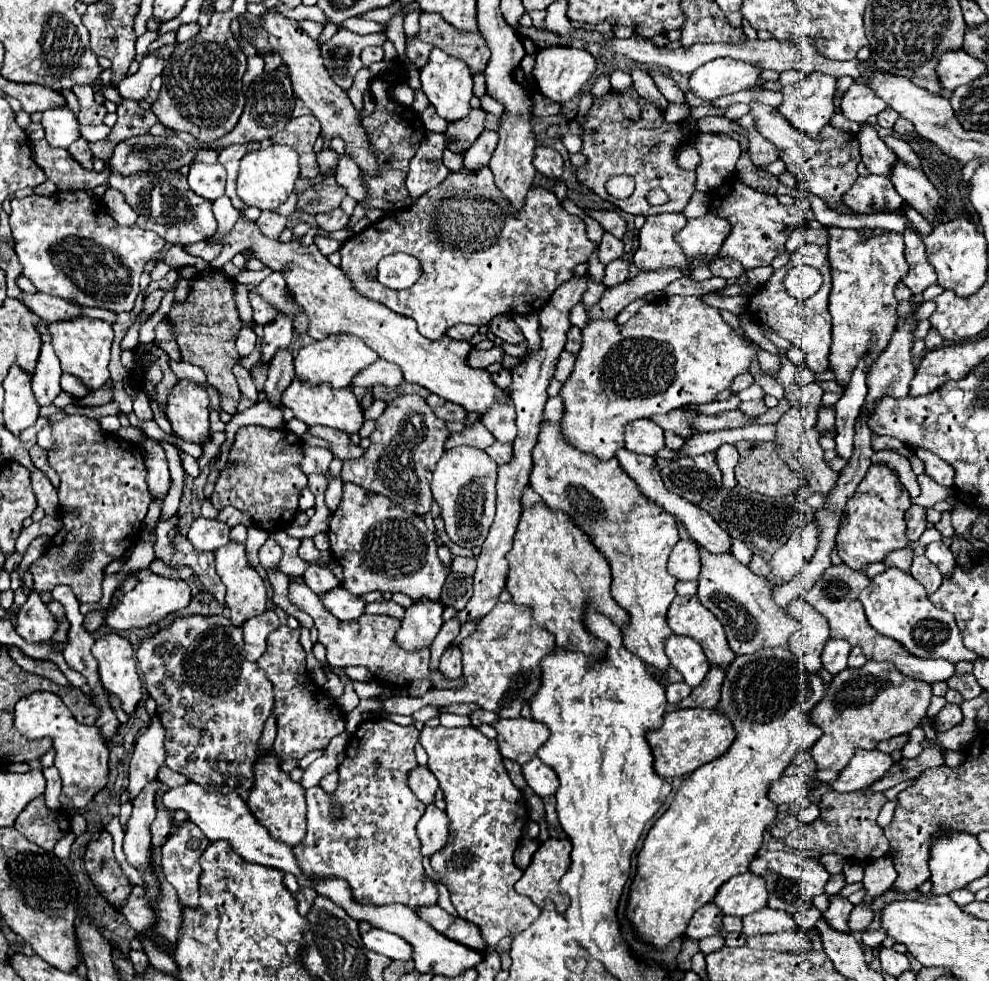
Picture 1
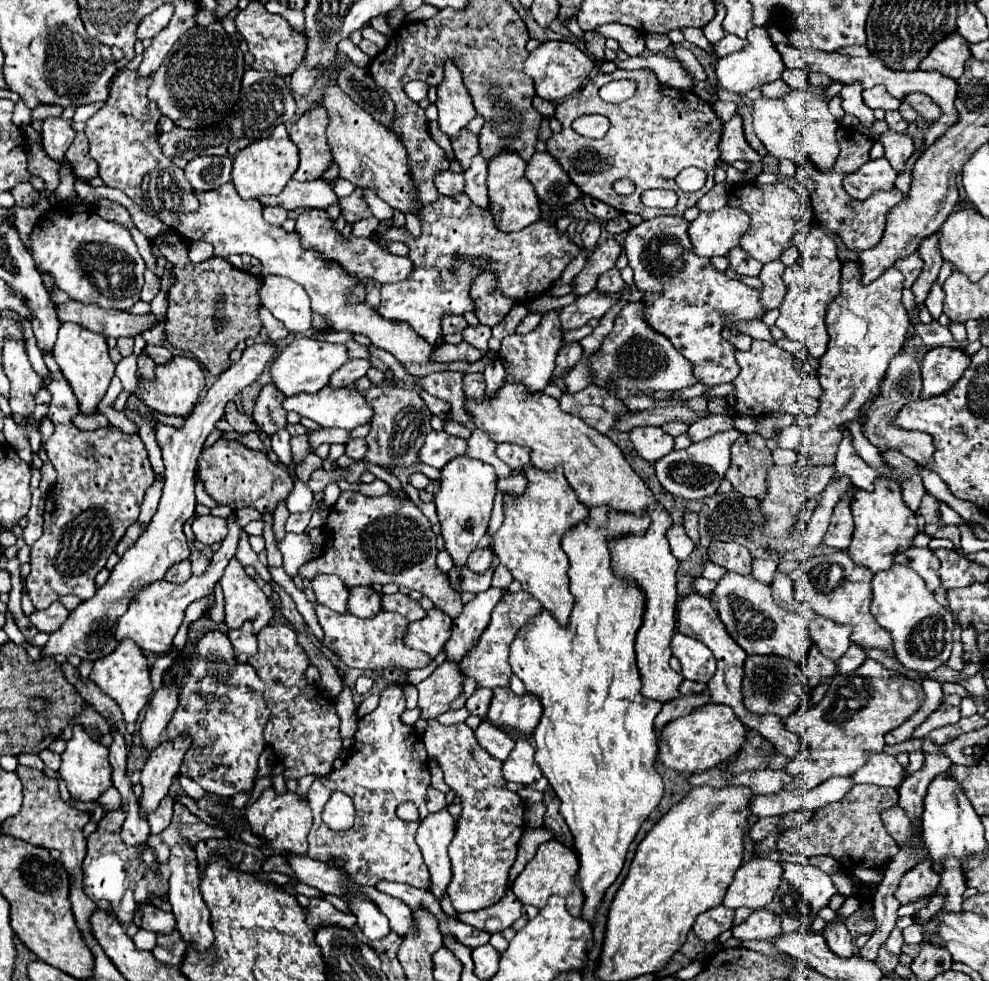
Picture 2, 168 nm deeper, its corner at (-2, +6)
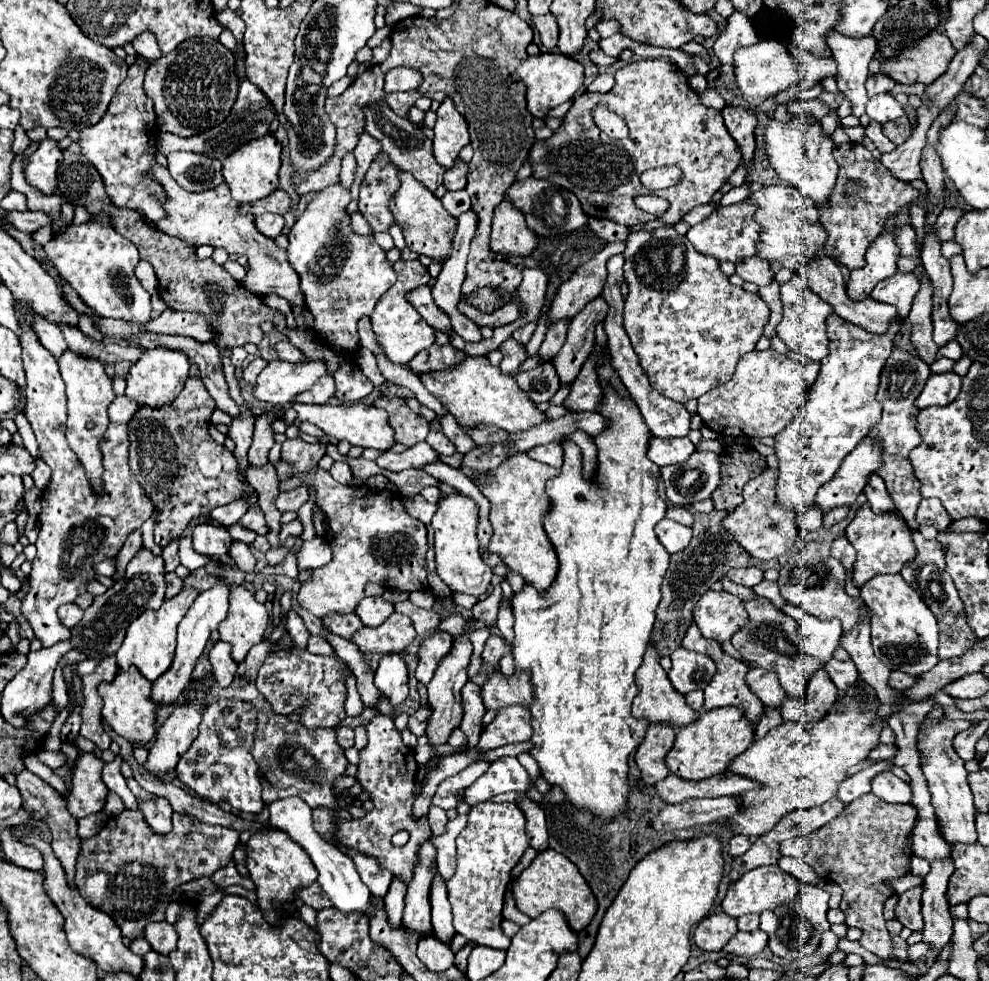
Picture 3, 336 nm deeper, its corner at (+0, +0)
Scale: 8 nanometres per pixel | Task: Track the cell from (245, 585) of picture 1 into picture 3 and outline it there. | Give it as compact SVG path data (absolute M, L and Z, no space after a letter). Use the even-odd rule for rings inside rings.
M238 584L230 586L230 610L218 626L220 640L232 644L232 658L242 662L248 650L264 638L270 616L264 604L256 602L254 594Z

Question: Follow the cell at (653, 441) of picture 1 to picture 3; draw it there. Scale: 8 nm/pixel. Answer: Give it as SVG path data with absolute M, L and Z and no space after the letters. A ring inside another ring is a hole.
M650 438L648 458L656 466L682 464L694 452L694 444L688 438Z

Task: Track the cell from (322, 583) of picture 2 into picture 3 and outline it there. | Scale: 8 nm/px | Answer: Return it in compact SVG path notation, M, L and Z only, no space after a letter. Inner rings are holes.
M334 614L334 616L324 616L324 624L330 632L350 638L356 630L362 628L362 622L358 620L356 614Z

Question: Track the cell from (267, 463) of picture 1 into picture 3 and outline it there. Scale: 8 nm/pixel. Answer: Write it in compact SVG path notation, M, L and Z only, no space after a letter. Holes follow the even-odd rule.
M188 378L180 396L164 408L140 408L130 420L130 468L142 484L146 496L158 510L154 540L166 546L176 538L186 524L200 516L210 514L212 508L238 500L240 496L256 506L258 492L238 472L234 454L216 444L208 434L208 418L216 408L206 386L198 378Z

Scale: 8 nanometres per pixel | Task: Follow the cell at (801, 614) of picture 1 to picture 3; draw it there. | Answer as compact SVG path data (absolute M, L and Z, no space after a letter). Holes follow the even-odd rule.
M820 668L818 672L814 672L806 690L806 704L804 704L806 720L810 722L820 720L836 702L836 696L838 688L834 688L834 682L830 680L830 676L826 676L826 670Z

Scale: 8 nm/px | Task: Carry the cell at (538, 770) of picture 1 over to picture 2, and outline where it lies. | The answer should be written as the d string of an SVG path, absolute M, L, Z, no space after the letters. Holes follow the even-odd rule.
M518 740L510 756L504 760L502 776L506 782L518 782L518 784L532 784L542 778L540 768L534 762L534 746L526 740Z

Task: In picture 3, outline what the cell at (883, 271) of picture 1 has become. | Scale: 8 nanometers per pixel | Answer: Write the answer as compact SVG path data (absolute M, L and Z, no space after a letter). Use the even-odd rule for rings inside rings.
M830 314L826 320L826 326L828 326L830 354L820 362L820 372L818 372L816 382L810 388L808 402L802 406L802 410L798 410L794 414L792 422L780 434L776 434L776 446L774 446L778 462L780 462L780 468L778 468L780 476L778 476L778 484L776 484L778 502L786 508L794 508L798 514L802 514L806 510L806 506L814 506L814 496L816 496L818 488L822 484L826 484L828 480L832 480L832 476L840 468L844 456L850 454L862 442L862 438L878 424L878 420L882 416L882 404L876 400L880 372L882 372L886 360L890 358L890 352L896 346L894 340L900 334L902 318L896 316L892 320L888 332L884 332L884 334L866 332L864 328L858 328L856 324L850 324L848 320L842 320L838 314Z

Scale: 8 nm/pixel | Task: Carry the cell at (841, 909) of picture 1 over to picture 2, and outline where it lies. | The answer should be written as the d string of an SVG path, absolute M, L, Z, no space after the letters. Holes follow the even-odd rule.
M838 920L830 922L824 930L824 938L830 946L830 950L840 956L840 958L852 958L854 956L854 946L852 946L852 936L848 932L848 928Z

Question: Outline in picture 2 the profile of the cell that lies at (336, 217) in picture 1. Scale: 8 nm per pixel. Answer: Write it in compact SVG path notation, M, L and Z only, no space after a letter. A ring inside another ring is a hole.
M354 190L350 196L340 198L340 208L342 208L344 216L346 216L346 222L350 222L350 224L372 216L372 212L370 212L370 208L368 208L368 204L364 200L362 190Z

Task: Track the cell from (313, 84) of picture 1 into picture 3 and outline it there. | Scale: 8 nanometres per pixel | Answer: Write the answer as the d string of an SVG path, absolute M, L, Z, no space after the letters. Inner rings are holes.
M398 168L398 180L400 180L400 188L398 192L394 192L394 196L390 196L390 212L394 216L396 226L400 226L404 232L406 246L418 254L432 258L434 262L448 258L450 242L456 232L456 218L450 216L442 208L440 200L430 190L426 190L424 184L418 184L418 180L414 180L414 176L410 176L408 172L402 172Z

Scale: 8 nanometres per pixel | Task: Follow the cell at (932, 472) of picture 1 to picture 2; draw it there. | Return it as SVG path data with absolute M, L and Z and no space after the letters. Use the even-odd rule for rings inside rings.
M902 352L896 354L896 358L890 362L890 366L888 366L888 370L884 374L884 380L880 384L880 392L882 392L882 396L870 406L870 410L866 412L866 418L862 420L862 432L864 432L864 436L880 452L896 448L904 456L908 456L914 462L918 462L920 466L926 464L932 458L932 454L934 454L932 436L926 434L926 432L918 432L918 430L904 430L904 428L898 428L896 424L890 422L890 416L896 416L900 412L900 408L904 408L910 400L918 400L918 396L922 392L920 364L916 362L916 358L910 356L910 354L902 354Z

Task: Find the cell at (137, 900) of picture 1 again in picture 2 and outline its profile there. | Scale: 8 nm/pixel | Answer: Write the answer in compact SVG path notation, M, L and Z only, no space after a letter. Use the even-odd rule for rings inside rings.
M152 904L140 906L142 910L142 930L154 932L154 934L170 934L176 928L176 920L170 912L164 912Z

